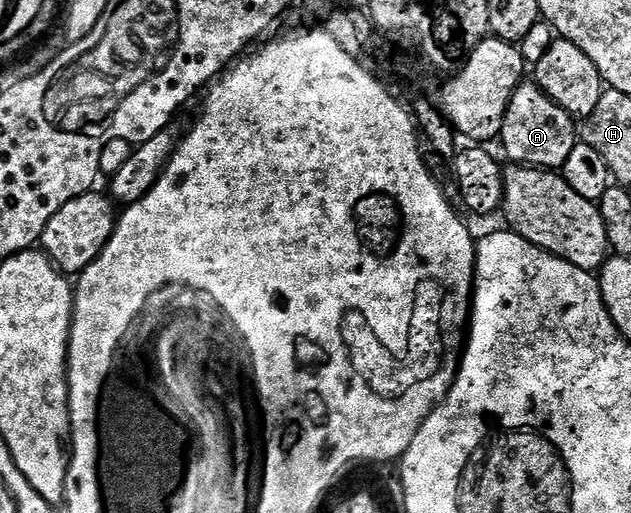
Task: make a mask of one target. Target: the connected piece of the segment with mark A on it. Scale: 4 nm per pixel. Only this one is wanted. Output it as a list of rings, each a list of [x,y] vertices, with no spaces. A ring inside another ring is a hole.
[[[534,81],[521,82],[510,97],[510,105],[504,114],[498,143],[504,146],[513,164],[541,169],[563,168],[570,149],[578,142],[578,127],[573,116],[566,113]]]

